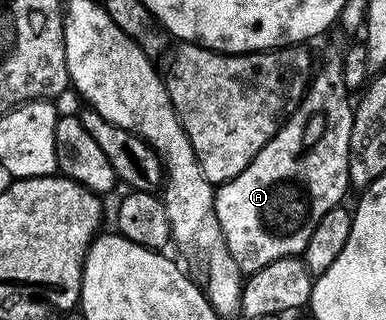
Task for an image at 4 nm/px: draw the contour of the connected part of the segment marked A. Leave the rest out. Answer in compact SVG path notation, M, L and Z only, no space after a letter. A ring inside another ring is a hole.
M338 51L331 53L322 64L320 61L319 67L312 73L309 86L305 90L305 96L301 99L299 107L289 115L289 119L286 120L281 129L270 138L267 146L263 146L263 150L259 150L259 154L255 154L255 158L251 158L247 170L243 170L234 180L229 180L225 184L220 185L213 193L213 209L219 218L219 226L223 230L223 238L227 242L227 250L242 273L258 272L260 268L267 266L272 260L287 258L288 256L301 256L305 251L307 242L311 242L311 233L315 231L315 226L319 226L319 218L323 218L323 214L327 214L327 210L338 207L344 201L341 199L344 198L345 191L350 191L349 147L351 146L354 105L351 103L351 100L349 104L348 96L351 96L351 89L343 82L343 62L341 58L342 53Z

